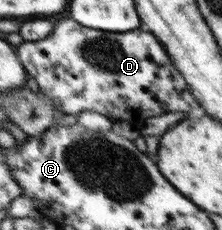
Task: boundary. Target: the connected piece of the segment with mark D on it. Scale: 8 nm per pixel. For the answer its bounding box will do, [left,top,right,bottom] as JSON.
[17,18,198,124]

